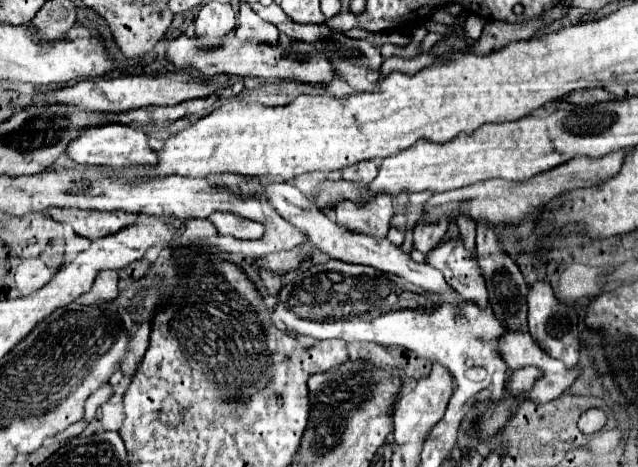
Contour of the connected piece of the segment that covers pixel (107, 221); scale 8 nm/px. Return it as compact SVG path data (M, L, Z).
M55 209L51 217L69 223L77 235L87 239L101 239L119 233L123 227L133 225L139 217L137 213L125 211L95 211L95 209Z

